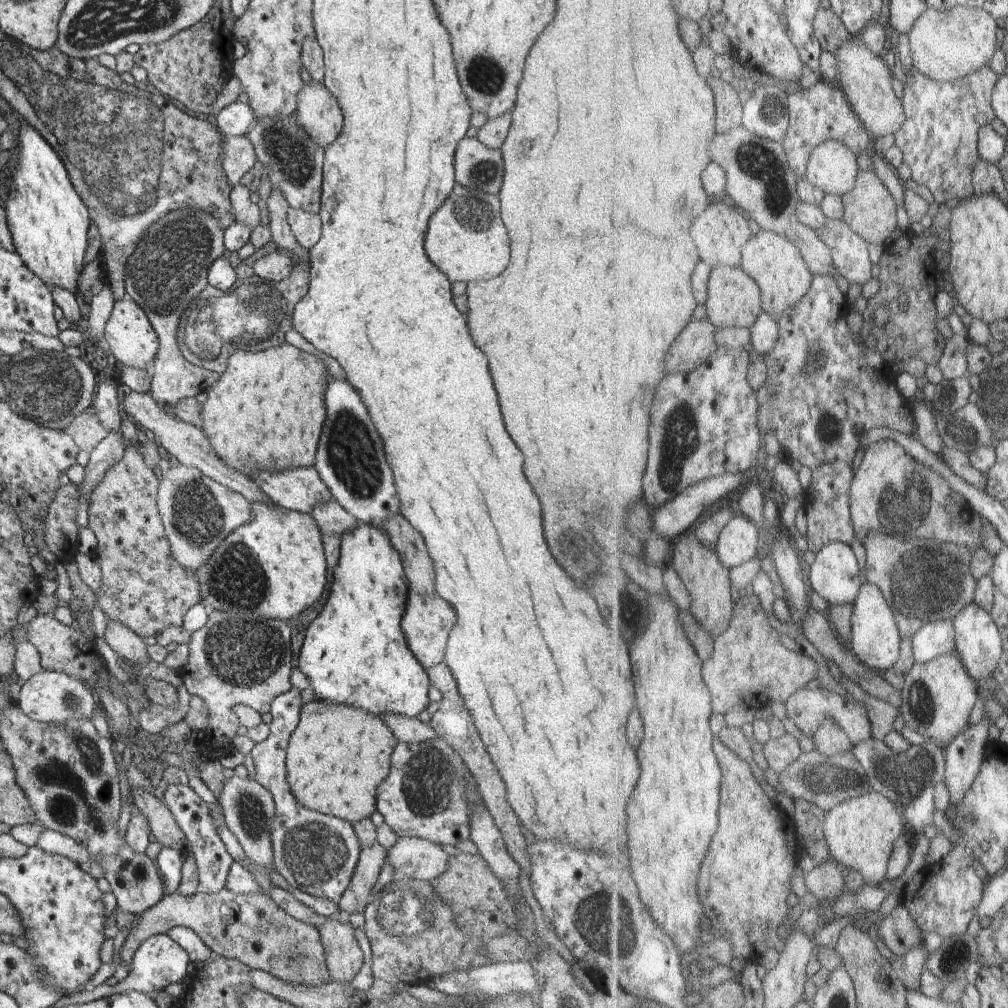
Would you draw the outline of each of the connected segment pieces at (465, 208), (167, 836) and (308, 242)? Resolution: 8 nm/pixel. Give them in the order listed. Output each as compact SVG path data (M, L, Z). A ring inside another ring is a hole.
M455 184L450 196L436 210L426 230L426 252L440 272L452 282L490 280L510 262L510 238L500 218L498 195Z
M138 787L131 788L131 802L138 806L138 810L146 818L150 832L156 840L164 846L182 848L187 852L190 846L185 839L185 834L180 830L166 804L152 793Z
M290 208L287 221L298 244L305 251L309 251L320 240L323 224L319 214Z

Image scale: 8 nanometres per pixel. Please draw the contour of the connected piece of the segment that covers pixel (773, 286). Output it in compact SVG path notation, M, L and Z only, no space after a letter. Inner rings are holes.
M762 229L746 246L743 260L743 267L759 283L764 291L764 308L766 312L774 316L782 316L789 308L794 308L812 290L816 277L815 272L809 267L803 252L795 241L776 231Z

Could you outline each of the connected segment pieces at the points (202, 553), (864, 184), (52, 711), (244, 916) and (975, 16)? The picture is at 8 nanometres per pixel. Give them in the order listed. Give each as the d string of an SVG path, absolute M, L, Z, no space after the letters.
M182 463L170 467L160 478L157 507L171 555L189 573L196 573L228 533L251 519L249 500Z
M876 170L862 171L856 190L849 192L844 197L847 204L846 221L858 234L871 243L883 245L896 232L896 228L901 228L898 218L899 205L892 191Z
M41 670L20 687L15 705L33 721L54 724L67 723L69 720L90 721L97 706L92 693L77 678L69 677L67 673Z
M226 887L221 888L220 892L199 890L188 896L176 890L166 893L160 902L145 910L139 921L128 931L120 949L121 964L126 966L129 974L133 969L133 956L141 942L153 934L164 933L177 926L188 927L196 932L214 956L241 960L249 969L268 968L268 964L272 962L268 960L268 956L280 956L280 952L286 949L294 956L292 960L282 960L284 964L278 964L282 968L274 970L277 977L289 983L316 986L330 980L318 927L307 925L287 914L270 896L262 893L233 893Z
M958 5L952 10L943 11L931 6L909 33L915 64L922 72L940 82L963 79L991 64L1001 49L1001 27L1001 20L980 7Z

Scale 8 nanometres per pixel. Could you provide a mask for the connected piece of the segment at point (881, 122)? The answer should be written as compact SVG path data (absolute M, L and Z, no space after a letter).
M855 36L854 40L843 46L838 54L840 68L843 72L839 83L849 94L852 104L855 104L855 109L860 113L874 136L896 135L897 132L900 132L904 123L907 122L908 113L904 100L896 94L894 70L890 68L885 56L876 54L863 41L863 36Z

